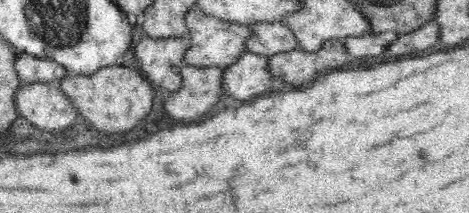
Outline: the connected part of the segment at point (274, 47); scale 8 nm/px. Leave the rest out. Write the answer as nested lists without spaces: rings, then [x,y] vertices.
[[[255,23],[249,26],[252,37],[246,42],[246,50],[255,54],[263,54],[269,58],[279,53],[288,53],[299,49],[299,42],[287,24]]]

